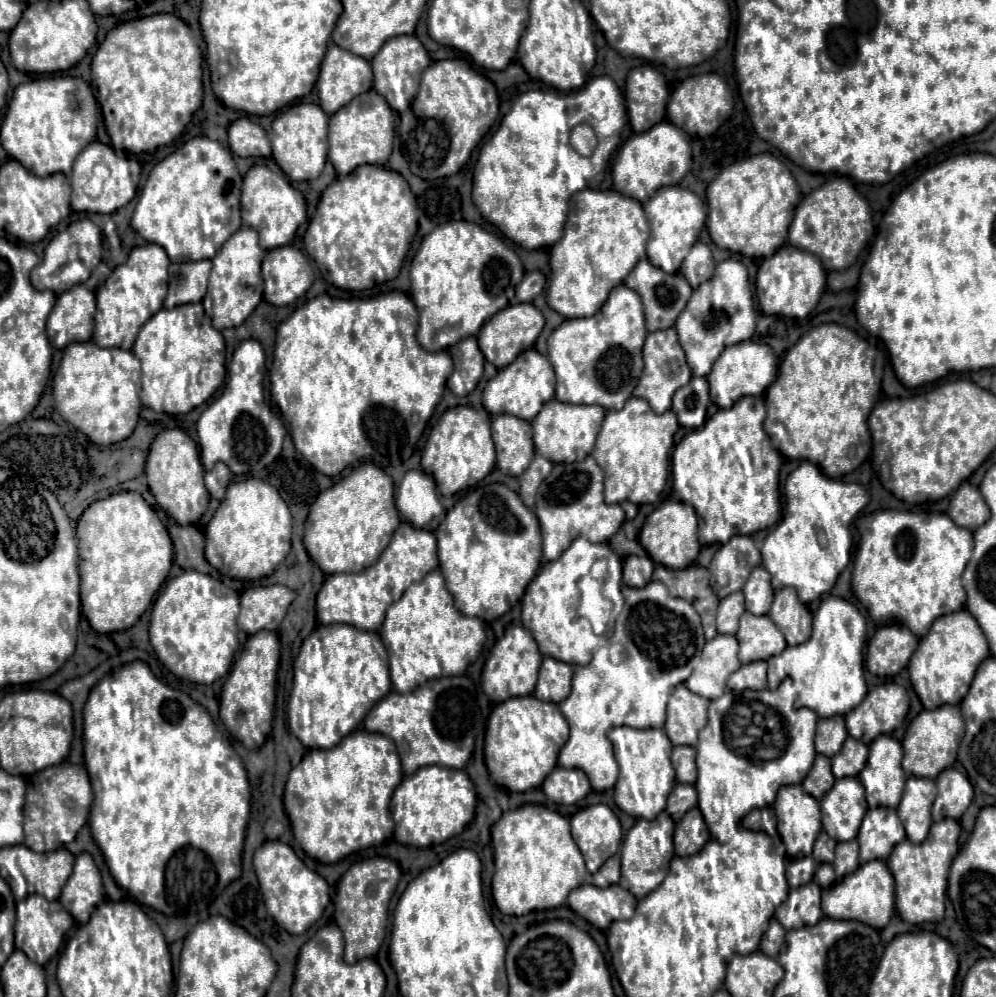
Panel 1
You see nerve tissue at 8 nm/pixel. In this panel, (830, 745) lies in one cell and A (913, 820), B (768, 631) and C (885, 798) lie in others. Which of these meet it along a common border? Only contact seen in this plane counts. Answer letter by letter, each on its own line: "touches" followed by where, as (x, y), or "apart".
A: apart
B: apart
C: apart

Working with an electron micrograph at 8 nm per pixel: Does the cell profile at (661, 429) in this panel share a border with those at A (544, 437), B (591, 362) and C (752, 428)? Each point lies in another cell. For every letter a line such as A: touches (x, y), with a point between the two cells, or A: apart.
A: touches (598, 432)
B: touches (621, 405)
C: touches (669, 460)

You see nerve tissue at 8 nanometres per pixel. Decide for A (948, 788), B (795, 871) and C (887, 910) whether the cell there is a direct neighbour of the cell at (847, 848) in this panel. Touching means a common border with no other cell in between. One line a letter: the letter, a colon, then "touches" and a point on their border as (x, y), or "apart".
A: apart
B: apart
C: touches (849, 873)

